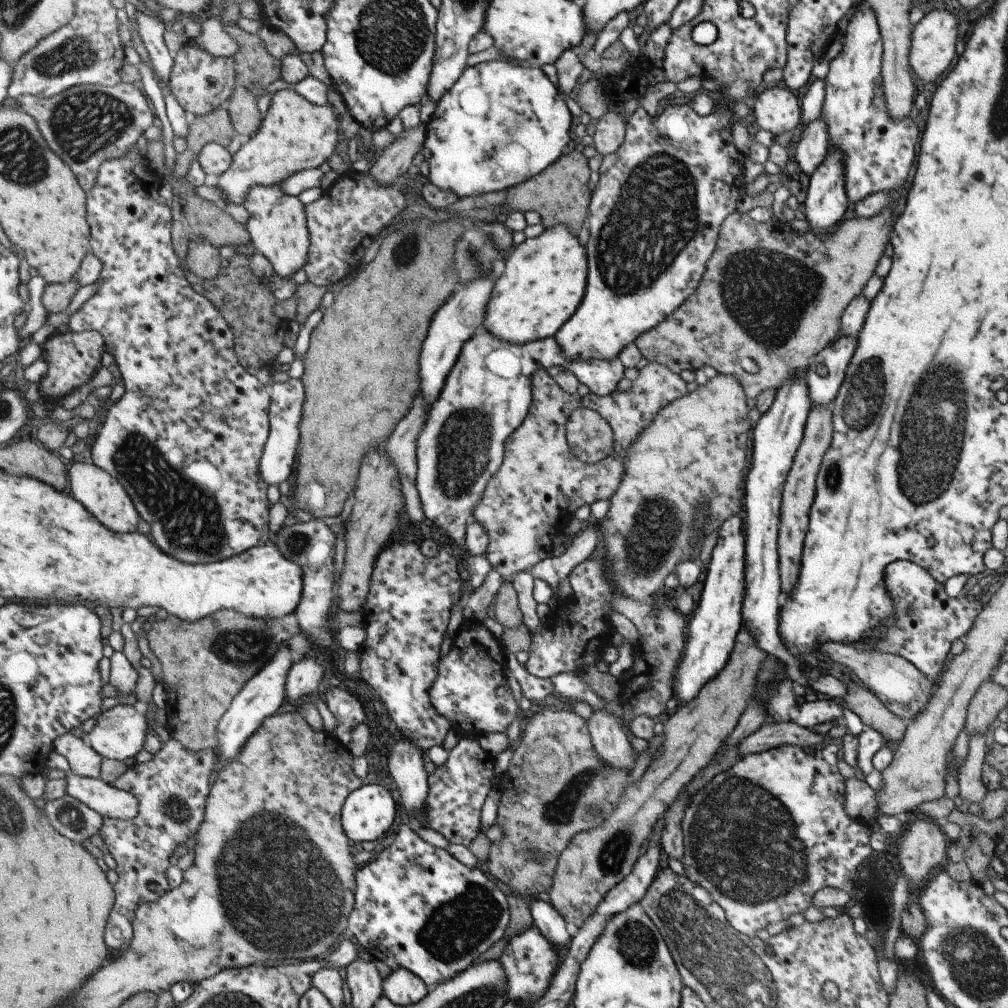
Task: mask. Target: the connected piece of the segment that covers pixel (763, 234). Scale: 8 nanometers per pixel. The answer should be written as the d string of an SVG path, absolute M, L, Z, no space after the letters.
M899 191L885 192L885 194L891 194L893 197L890 198L888 205L885 205L880 211L878 210L873 216L845 219L831 231L825 231L822 235L816 235L809 229L804 234L797 234L793 229L790 229L785 220L781 221L775 216L765 222L756 222L746 212L731 212L731 214L728 214L723 219L719 227L714 251L705 263L701 280L696 286L695 292L691 293L691 296L688 296L657 326L639 335L633 342L636 349L648 363L660 364L675 374L679 374L681 370L685 370L685 362L687 362L691 371L707 365L714 369L715 373L734 376L744 390L746 398L755 398L763 390L776 390L779 384L786 382L793 375L805 372L809 360L839 336L840 318L843 309L850 303L851 299L854 299L855 296L862 292L865 283L874 274L876 264L883 256L883 250L885 250L885 246L887 246L887 242L890 240L892 224L895 222L895 218L897 218L897 216L893 216L893 208L895 208L896 200L899 198L898 193Z

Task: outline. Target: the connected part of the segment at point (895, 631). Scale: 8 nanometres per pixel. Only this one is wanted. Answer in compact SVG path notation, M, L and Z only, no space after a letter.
M906 559L890 562L884 568L882 583L894 607L894 620L884 629L884 637L876 641L875 650L899 655L925 676L938 677L950 658L951 642L965 636L985 604L967 597L964 591L949 597L941 583L919 565Z

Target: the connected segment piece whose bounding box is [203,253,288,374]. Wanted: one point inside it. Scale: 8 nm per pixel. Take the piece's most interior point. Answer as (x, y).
(259, 334)

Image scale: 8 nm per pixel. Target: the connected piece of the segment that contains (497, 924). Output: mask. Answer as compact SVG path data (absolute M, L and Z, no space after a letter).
M411 824L401 825L391 846L383 850L376 860L358 870L356 903L351 916L348 918L348 928L373 958L385 962L392 970L397 966L414 972L425 981L425 984L430 989L433 989L433 986L437 987L441 982L444 983L445 980L451 980L451 978L455 978L455 976L465 972L469 967L477 963L477 960L485 954L485 950L495 946L499 940L504 941L506 939L507 926L509 926L509 920L511 920L511 912L509 912L509 902L507 900L509 900L507 894L495 884L495 880L489 878L488 872L483 865L478 864L469 868L469 866L459 862L457 858L453 858L447 850L435 848L435 845L423 840L423 837L419 836L411 828Z

